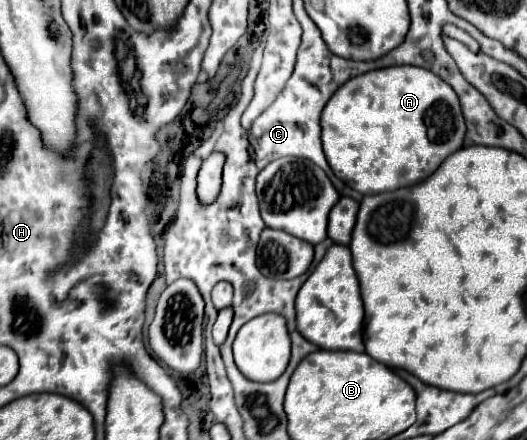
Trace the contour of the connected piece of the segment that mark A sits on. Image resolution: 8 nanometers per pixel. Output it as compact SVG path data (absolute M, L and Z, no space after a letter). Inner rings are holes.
M417 66L373 70L343 84L321 114L323 152L333 174L365 194L413 186L463 146L465 120L455 90Z

